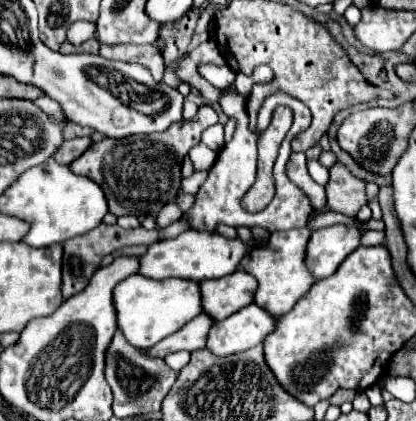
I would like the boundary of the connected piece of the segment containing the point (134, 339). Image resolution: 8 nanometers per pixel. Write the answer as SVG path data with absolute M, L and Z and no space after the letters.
M127 276L113 290L113 306L117 312L117 328L123 332L127 342L135 348L151 348L165 336L177 332L189 320L203 312L199 282L167 278L167 280L149 280L145 276Z

